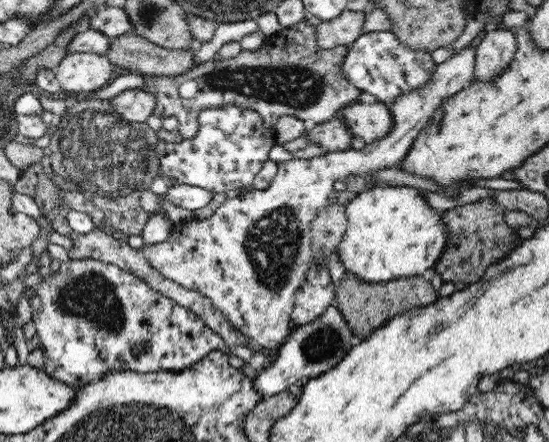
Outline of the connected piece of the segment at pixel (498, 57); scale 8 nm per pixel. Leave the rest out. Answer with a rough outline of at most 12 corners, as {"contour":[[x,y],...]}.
{"contour":[[509,28],[483,31],[474,77],[488,80],[509,65],[517,40]]}

